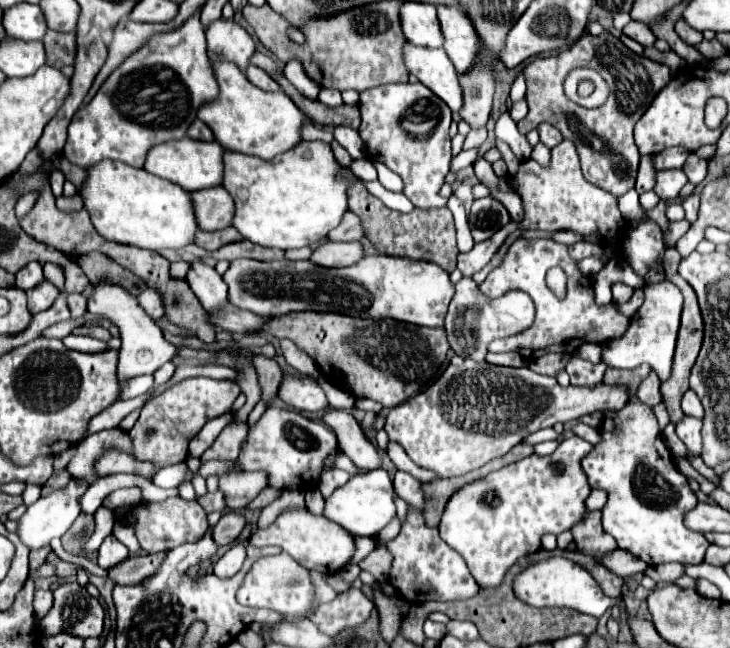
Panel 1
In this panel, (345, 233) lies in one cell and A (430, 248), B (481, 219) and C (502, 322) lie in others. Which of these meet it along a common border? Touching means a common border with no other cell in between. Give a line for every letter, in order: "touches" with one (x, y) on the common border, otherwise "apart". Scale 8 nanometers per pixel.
A: touches (361, 220)
B: apart
C: apart

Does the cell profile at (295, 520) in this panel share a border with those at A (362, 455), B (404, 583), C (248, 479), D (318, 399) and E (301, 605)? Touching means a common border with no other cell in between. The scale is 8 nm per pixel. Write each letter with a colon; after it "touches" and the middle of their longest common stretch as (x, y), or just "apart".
A: apart
B: apart
C: apart
D: apart
E: touches (303, 567)

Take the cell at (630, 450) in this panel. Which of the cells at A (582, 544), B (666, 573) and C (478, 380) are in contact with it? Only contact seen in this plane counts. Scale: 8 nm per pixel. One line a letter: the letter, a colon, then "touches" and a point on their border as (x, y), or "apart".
A: touches (606, 531)
B: touches (666, 562)
C: touches (618, 409)

